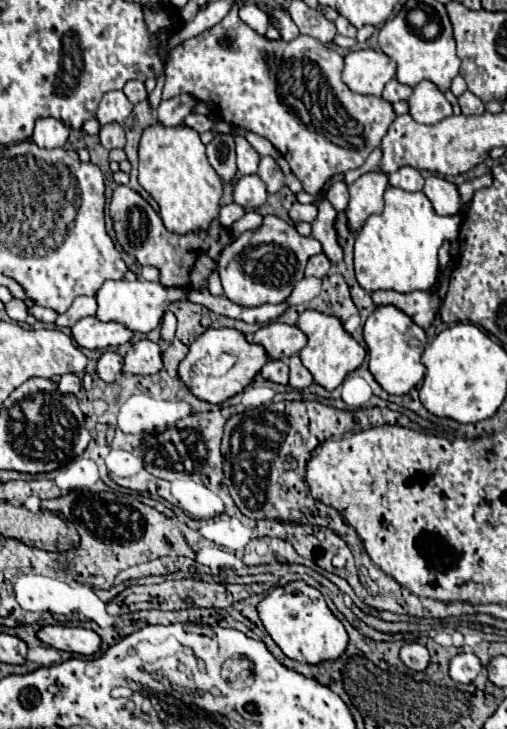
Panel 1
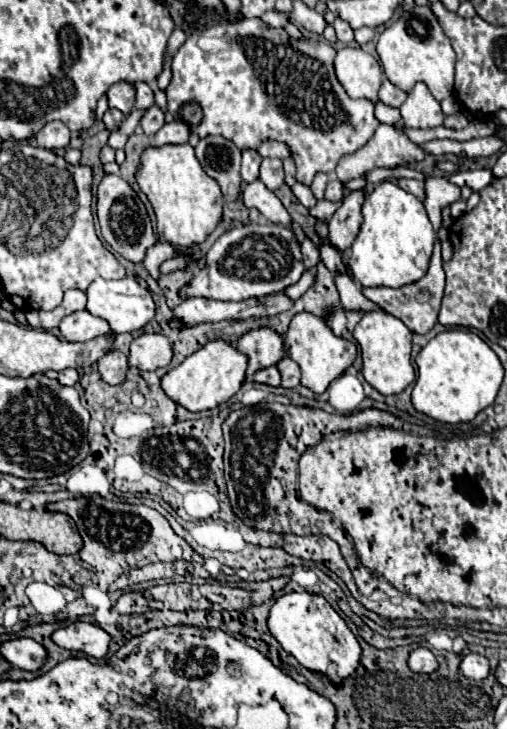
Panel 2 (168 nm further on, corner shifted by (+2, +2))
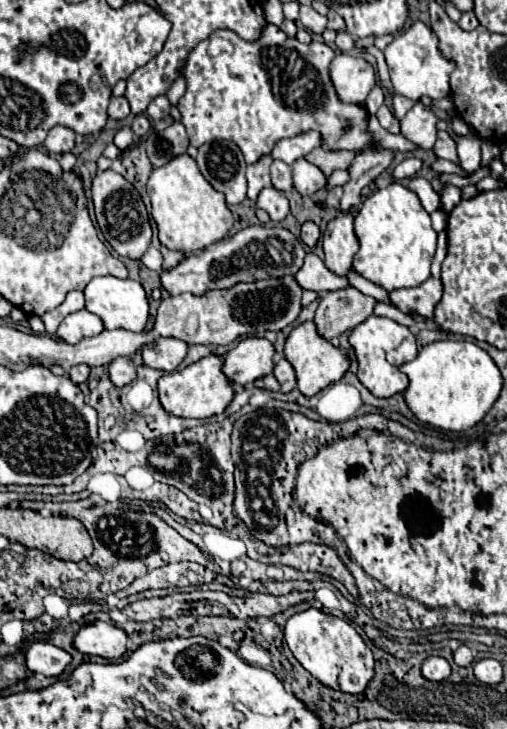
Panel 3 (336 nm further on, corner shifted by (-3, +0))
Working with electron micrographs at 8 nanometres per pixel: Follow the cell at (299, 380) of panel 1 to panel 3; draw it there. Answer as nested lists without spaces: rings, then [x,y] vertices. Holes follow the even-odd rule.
[[[282,358],[276,366],[274,366],[274,376],[276,376],[276,380],[280,382],[280,390],[282,392],[290,392],[290,390],[294,390],[296,388],[296,372],[294,372],[294,368],[292,368],[292,364],[286,360],[286,358]]]

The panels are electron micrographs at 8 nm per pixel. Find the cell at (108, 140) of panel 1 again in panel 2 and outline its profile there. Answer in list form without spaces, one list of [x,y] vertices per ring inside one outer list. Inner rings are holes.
[[[109,108],[109,110],[105,112],[105,116],[103,116],[103,122],[105,122],[105,126],[113,132],[113,130],[117,130],[117,128],[121,126],[123,114],[121,114],[117,108]]]

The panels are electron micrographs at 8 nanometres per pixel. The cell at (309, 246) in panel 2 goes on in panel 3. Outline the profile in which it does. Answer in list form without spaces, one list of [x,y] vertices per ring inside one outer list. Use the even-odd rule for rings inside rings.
[[[314,222],[302,224],[302,242],[304,242],[306,246],[314,248],[316,242],[318,242],[318,238],[320,238],[320,230],[318,230],[318,226],[316,226]]]

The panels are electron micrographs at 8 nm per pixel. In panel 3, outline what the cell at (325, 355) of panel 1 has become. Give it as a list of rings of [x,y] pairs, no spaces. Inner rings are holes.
[[[302,322],[298,324],[290,336],[286,338],[286,348],[284,348],[284,356],[286,360],[294,366],[296,370],[296,380],[298,380],[298,390],[304,396],[314,396],[318,394],[322,388],[326,388],[328,384],[338,382],[346,370],[350,368],[350,360],[348,360],[348,352],[342,348],[336,348],[334,344],[330,344],[316,328],[314,322]]]

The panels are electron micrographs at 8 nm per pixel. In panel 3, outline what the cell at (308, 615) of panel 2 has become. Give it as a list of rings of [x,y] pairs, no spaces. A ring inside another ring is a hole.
[[[316,608],[296,612],[288,618],[284,626],[284,638],[294,658],[322,684],[342,690],[348,694],[358,694],[374,676],[374,658],[370,648],[364,644],[362,636],[342,618],[324,614]]]

